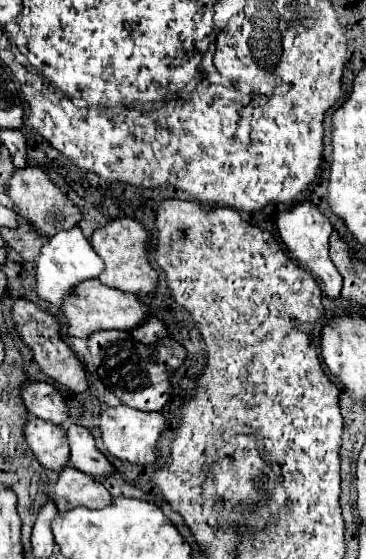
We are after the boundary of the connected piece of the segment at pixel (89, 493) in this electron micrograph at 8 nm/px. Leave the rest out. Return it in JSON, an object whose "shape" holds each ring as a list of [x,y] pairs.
{"shape":[[[63,467],[57,481],[47,481],[47,499],[55,503],[59,513],[79,505],[97,509],[111,503],[111,495],[99,479],[85,475],[73,467]]]}

